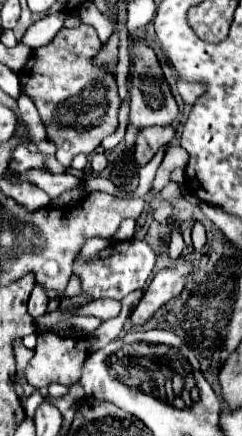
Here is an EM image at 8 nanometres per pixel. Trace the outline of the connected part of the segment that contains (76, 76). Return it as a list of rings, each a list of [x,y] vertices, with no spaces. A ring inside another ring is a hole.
[[[92,26],[62,28],[46,46],[32,50],[26,66],[18,72],[22,92],[28,94],[48,130],[48,140],[56,144],[58,162],[68,168],[76,154],[92,154],[100,142],[118,128],[120,96],[116,74],[110,70],[94,70],[94,54],[98,54],[98,34]]]

